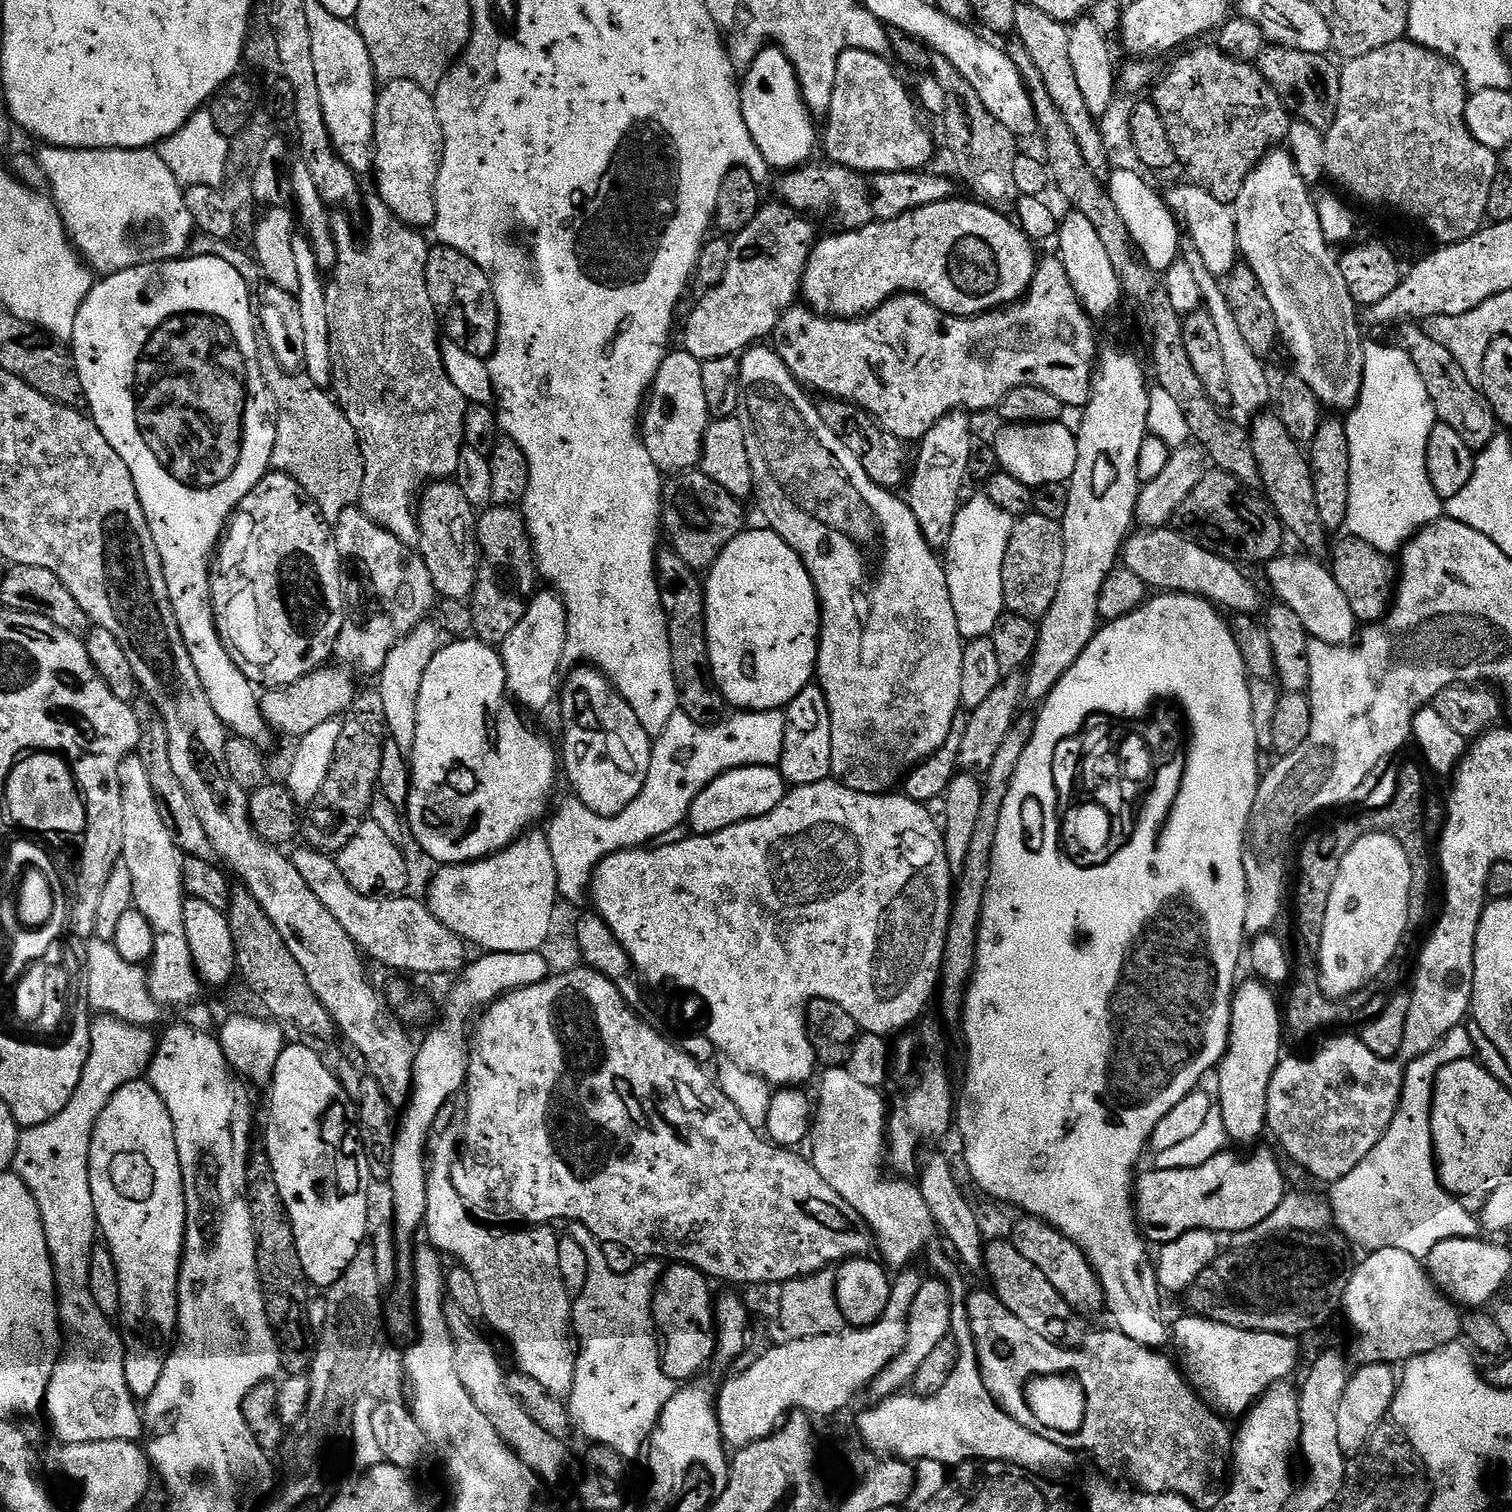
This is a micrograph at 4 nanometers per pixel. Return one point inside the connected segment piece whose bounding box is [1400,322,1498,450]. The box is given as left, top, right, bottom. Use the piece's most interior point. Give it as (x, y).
(1458, 402)

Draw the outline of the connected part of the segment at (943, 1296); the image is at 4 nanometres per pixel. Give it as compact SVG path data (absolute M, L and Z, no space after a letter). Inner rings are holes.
M925 1279L918 1290L918 1298L914 1298L914 1306L910 1306L910 1318L908 1319L908 1343L904 1345L904 1351L900 1352L879 1372L870 1385L870 1392L876 1398L895 1396L900 1388L911 1381L915 1371L918 1370L926 1356L934 1352L936 1348L945 1343L944 1335L948 1332L948 1326L952 1322L952 1296L943 1279Z

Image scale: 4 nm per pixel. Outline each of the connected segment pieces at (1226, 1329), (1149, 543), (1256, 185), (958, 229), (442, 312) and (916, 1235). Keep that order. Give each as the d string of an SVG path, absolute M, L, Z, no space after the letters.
M1184 1314L1176 1325L1171 1325L1170 1344L1176 1347L1176 1352L1180 1355L1179 1367L1186 1373L1187 1379L1200 1399L1229 1417L1230 1415L1243 1417L1251 1412L1264 1393L1269 1392L1275 1384L1289 1379L1288 1375L1296 1364L1297 1341L1295 1339L1265 1332L1238 1330L1234 1326L1216 1324L1212 1320L1203 1320L1201 1316L1191 1314Z
M1165 526L1151 530L1133 531L1128 539L1124 541L1122 564L1123 567L1130 570L1130 574L1138 574L1138 578L1142 578L1142 582L1149 590L1155 590L1157 593L1184 592L1188 596L1202 596L1205 600L1209 600L1211 604L1215 604L1221 609L1229 608L1232 614L1259 613L1260 592L1240 573L1243 571L1236 563L1206 550L1196 541L1188 539L1183 534L1177 534L1171 527Z
M1286 150L1269 151L1268 155L1257 164L1255 170L1248 176L1248 180L1244 183L1244 188L1238 194L1234 205L1239 255L1242 257L1243 263L1249 264L1254 270L1258 282L1262 282L1262 290L1266 290L1266 298L1270 298L1270 307L1273 308L1274 318L1278 322L1280 340L1283 347L1284 344L1288 347L1288 352L1292 355L1293 362L1296 363L1295 375L1300 376L1301 380L1310 386L1310 390L1314 392L1325 409L1344 408L1343 410L1350 410L1358 402L1362 390L1362 378L1364 377L1364 344L1362 339L1360 340L1362 324L1358 319L1358 306L1354 302L1354 298L1350 298L1350 290L1346 290L1346 278L1342 278L1337 253L1332 253L1333 245L1324 237L1324 226L1316 213L1316 200L1308 192L1311 192L1310 186L1304 181L1302 174L1298 174L1296 163L1293 162L1291 154Z
M953 198L943 200L942 202L934 202L930 206L922 206L914 209L913 212L902 214L893 220L883 220L877 224L871 224L859 230L841 231L841 236L828 236L817 239L816 247L813 248L810 258L806 262L806 270L804 276L800 279L799 295L802 297L803 303L811 308L818 316L827 316L829 318L859 318L867 316L869 312L880 308L892 297L901 294L915 294L921 296L923 300L929 300L938 310L949 312L952 316L980 316L983 312L995 312L997 308L1002 308L1010 304L1015 304L1023 300L1024 295L1028 292L1028 287L1032 284L1032 279L1036 273L1036 265L1038 263L1038 255L1034 249L1033 241L1029 240L1027 234L1020 229L1019 224L1008 220L1003 216L1003 211L997 210L995 207L989 206L984 202L972 200L960 200L961 198Z
M436 246L428 253L426 290L443 335L462 346L466 354L491 357L496 351L496 337L500 335L500 315L488 275L474 261L466 258L466 254L453 248Z
M832 1066L828 1073L820 1080L820 1089L817 1090L814 1100L814 1115L810 1129L810 1145L812 1153L810 1159L814 1170L822 1174L826 1186L835 1190L838 1198L845 1200L868 1225L872 1232L875 1251L880 1251L879 1259L889 1269L904 1270L915 1258L916 1252L920 1252L932 1239L937 1239L938 1229L930 1209L926 1206L926 1198L922 1198L919 1187L915 1183L907 1184L907 1179L891 1180L884 1176L884 1164L886 1168L886 1108L884 1112L884 1100L881 1093L870 1086L862 1086L857 1082L854 1074L848 1072L847 1067Z

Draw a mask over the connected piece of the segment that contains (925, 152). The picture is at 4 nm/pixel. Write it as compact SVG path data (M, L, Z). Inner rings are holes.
M857 48L838 58L824 128L822 124L822 148L824 144L825 157L831 163L865 174L915 172L931 165L932 136L920 121L913 93L908 93L888 62L883 56Z

